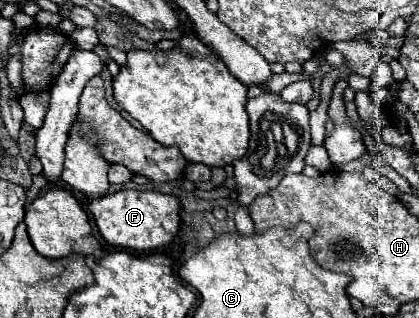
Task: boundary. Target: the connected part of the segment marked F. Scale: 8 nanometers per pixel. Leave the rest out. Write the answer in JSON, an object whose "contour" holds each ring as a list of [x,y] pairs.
{"contour":[[[119,190],[103,198],[95,198],[89,204],[91,214],[101,236],[117,248],[129,248],[135,252],[149,252],[161,246],[171,244],[179,230],[179,200],[175,196],[159,192],[137,192],[137,190]]]}

